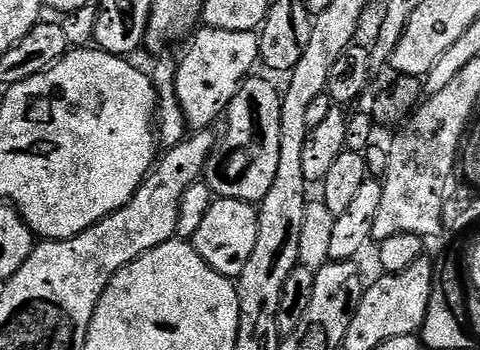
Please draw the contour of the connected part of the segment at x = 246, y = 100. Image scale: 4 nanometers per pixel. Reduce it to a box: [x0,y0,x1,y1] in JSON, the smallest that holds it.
[204,78,282,205]

